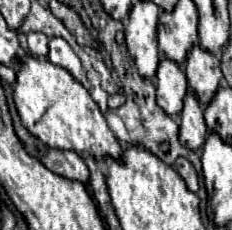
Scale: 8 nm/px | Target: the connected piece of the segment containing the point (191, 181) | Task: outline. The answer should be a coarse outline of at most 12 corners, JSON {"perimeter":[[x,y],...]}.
{"perimeter":[[186,158],[174,162],[188,190],[198,192],[198,174]]}

